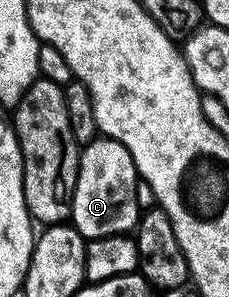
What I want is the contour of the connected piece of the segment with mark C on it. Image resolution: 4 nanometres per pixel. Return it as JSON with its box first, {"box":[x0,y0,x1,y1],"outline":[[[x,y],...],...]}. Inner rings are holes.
{"box":[71,136,142,239],"outline":[[[96,136],[80,151],[78,179],[72,196],[71,225],[85,239],[131,234],[142,212],[134,195],[137,180],[138,174],[130,151],[126,151],[126,147],[112,137]]]}

